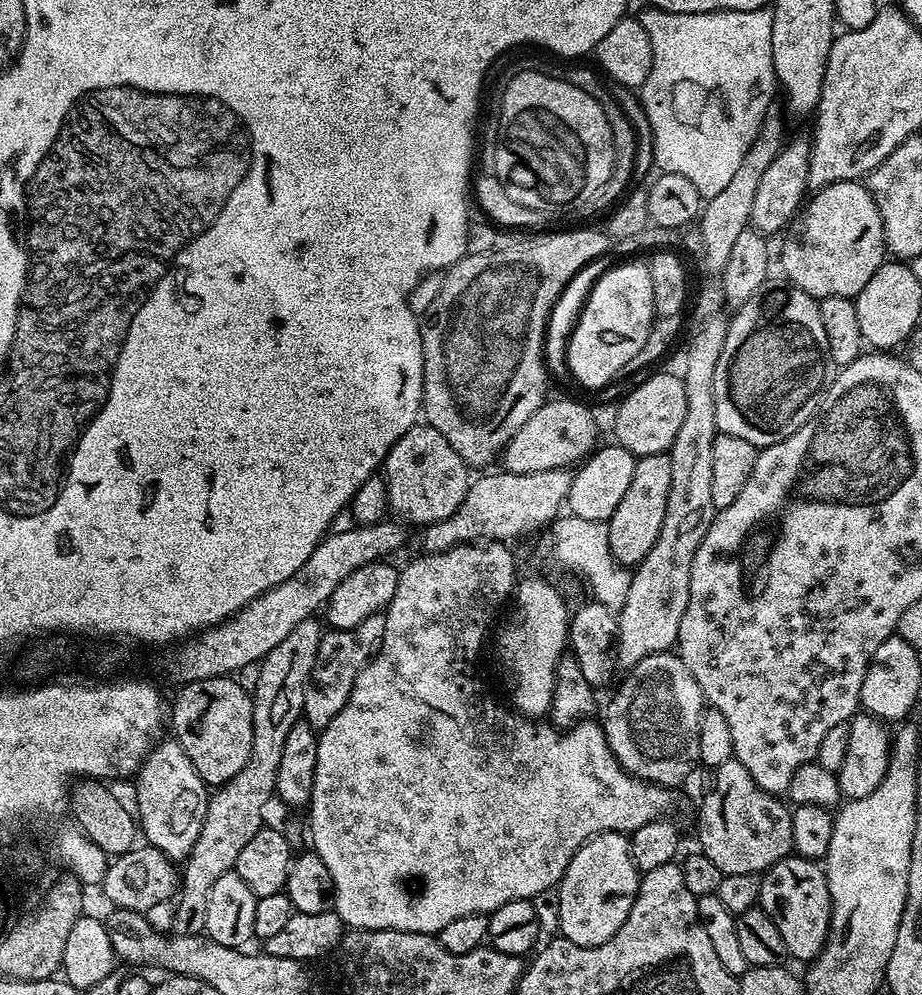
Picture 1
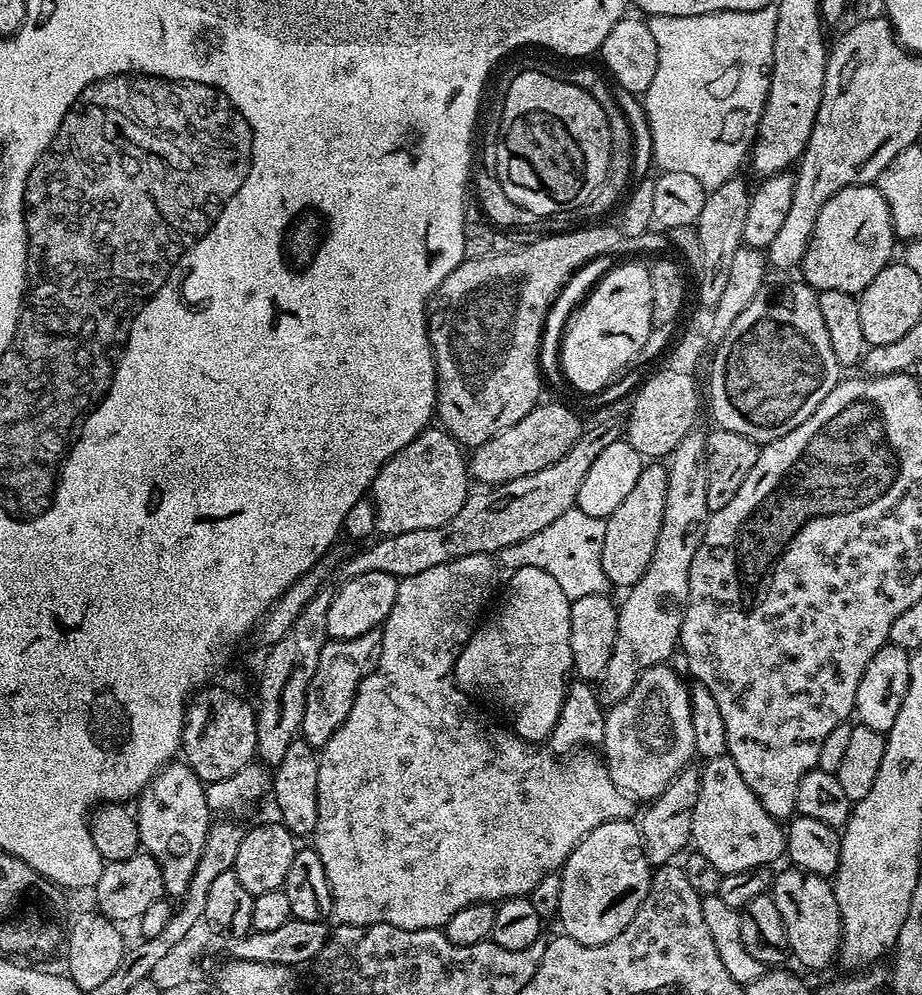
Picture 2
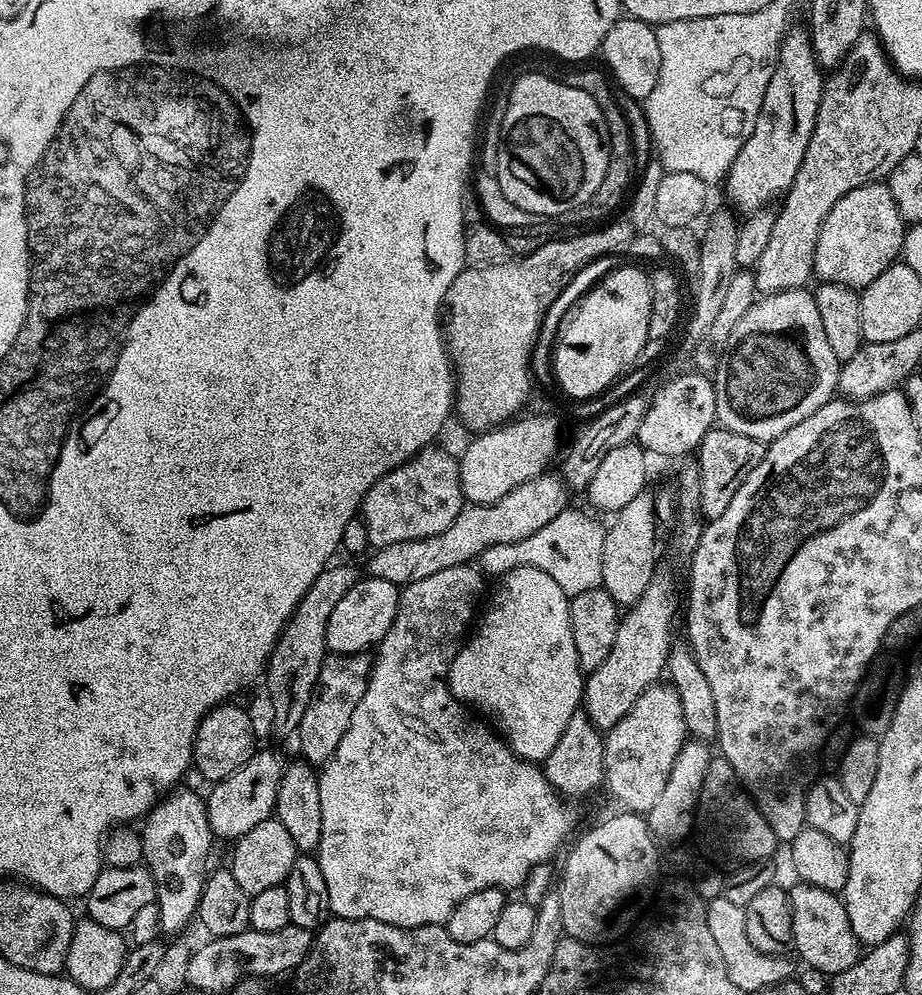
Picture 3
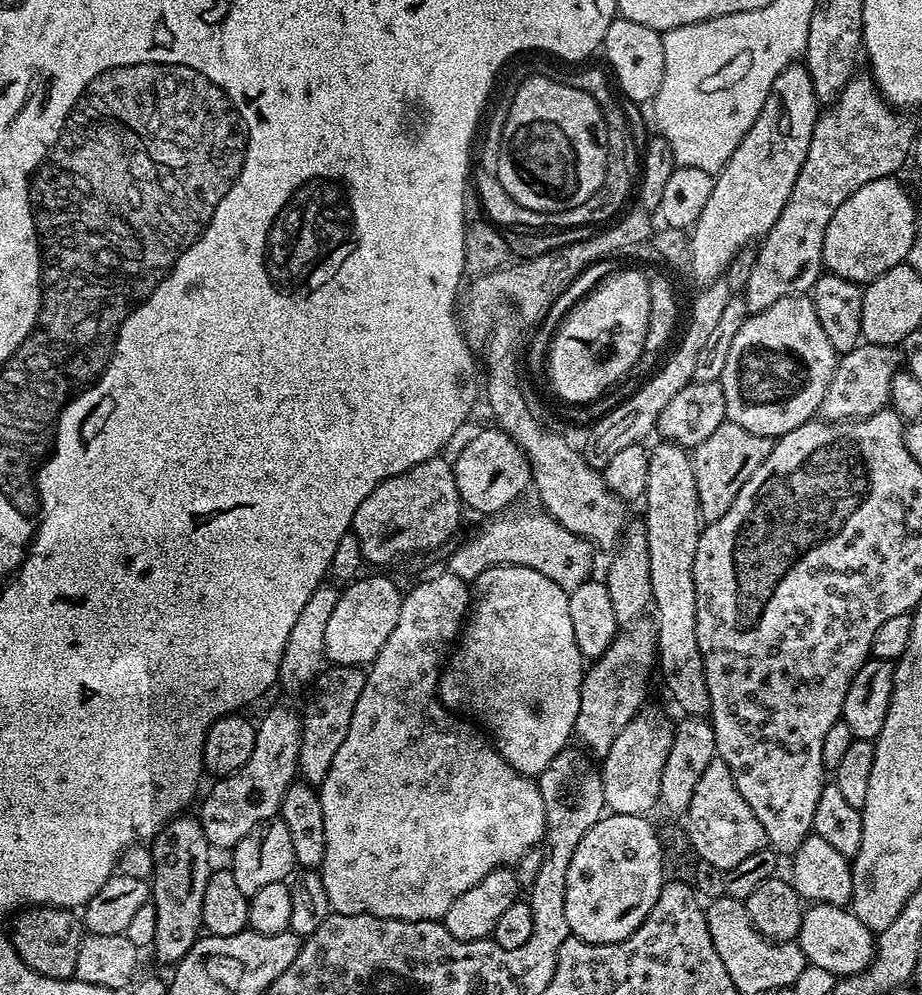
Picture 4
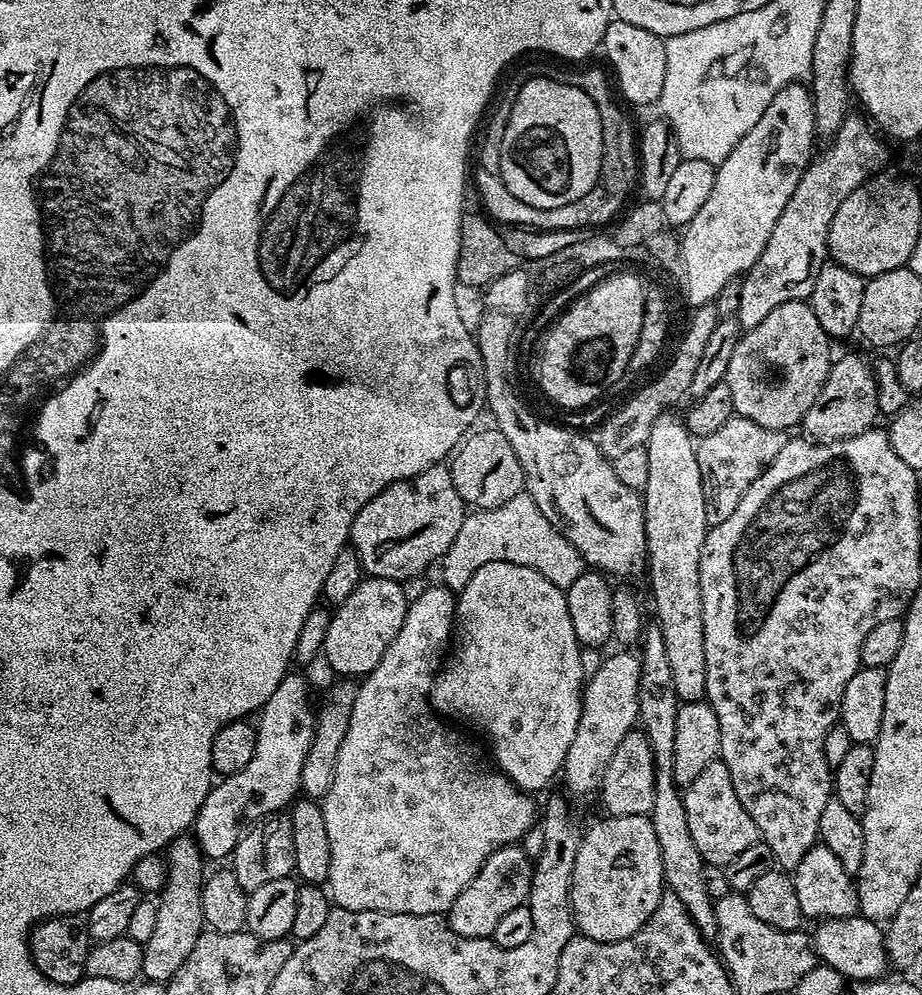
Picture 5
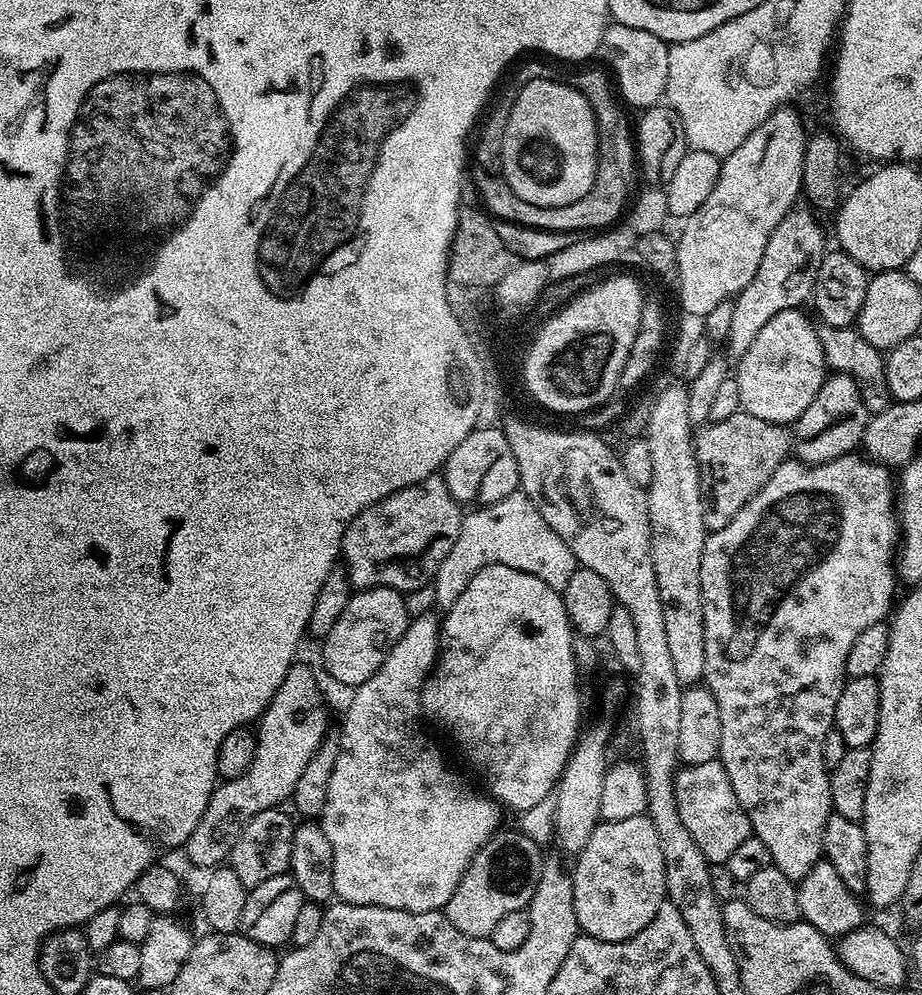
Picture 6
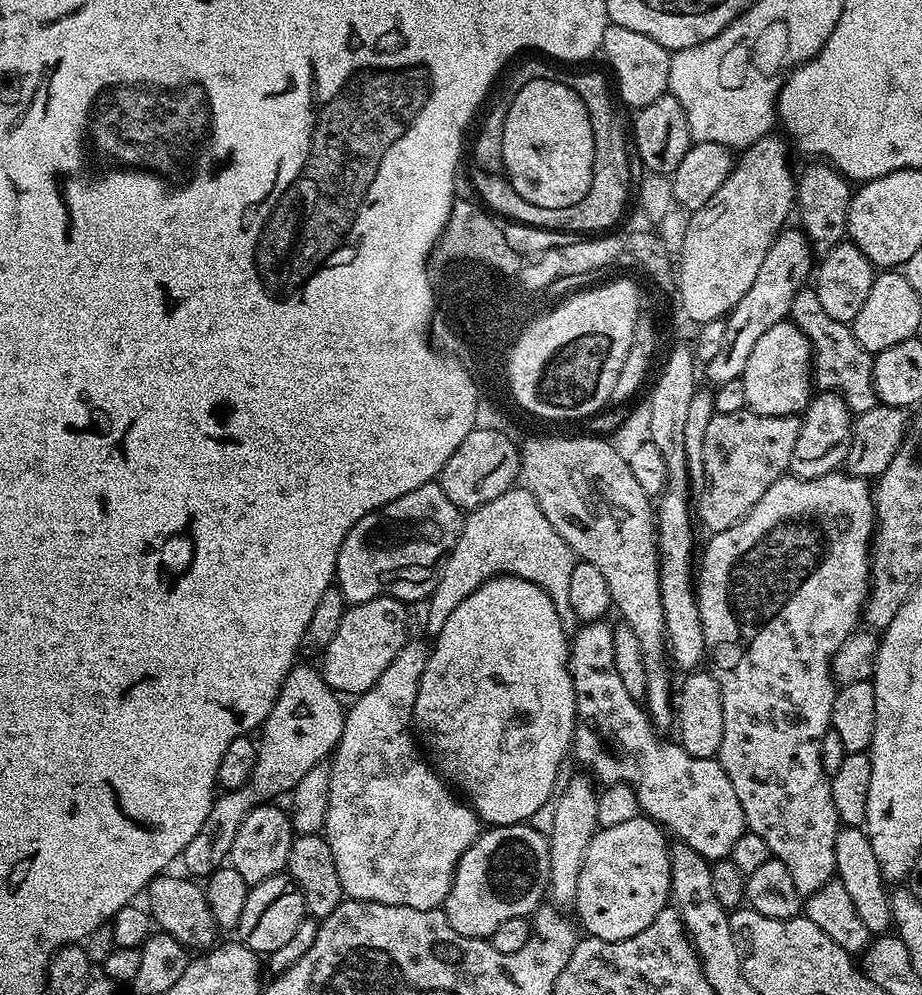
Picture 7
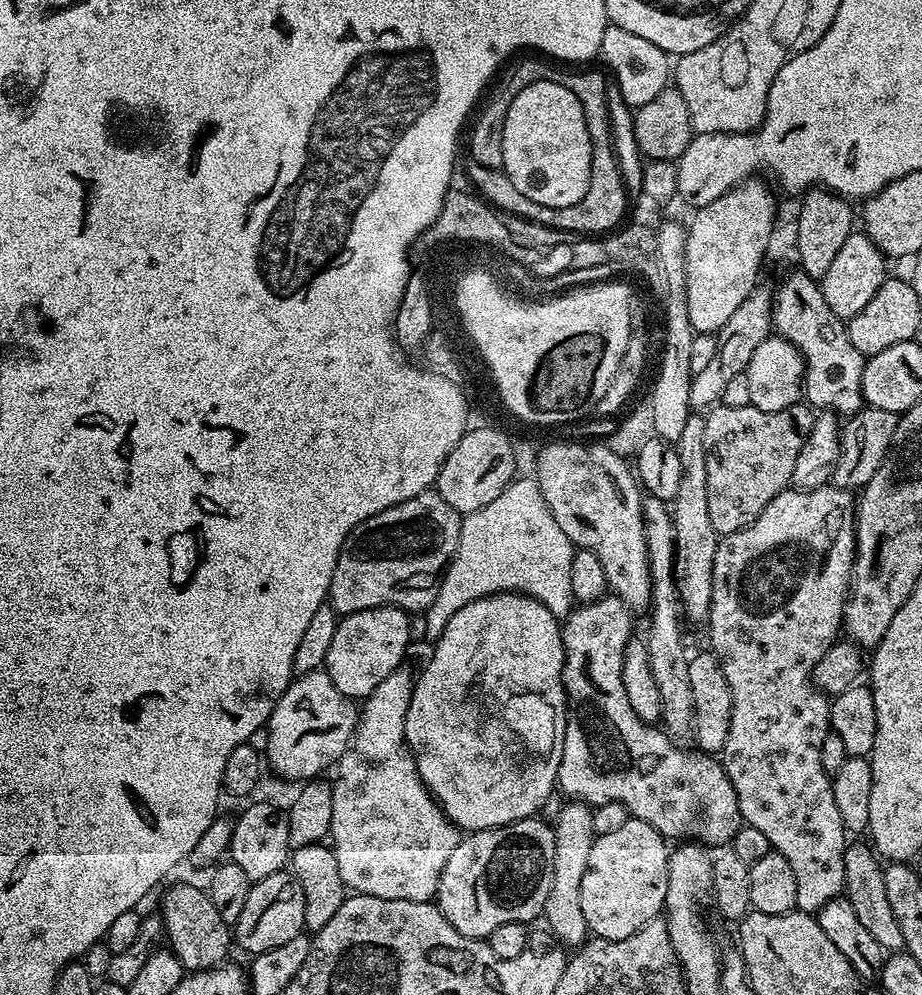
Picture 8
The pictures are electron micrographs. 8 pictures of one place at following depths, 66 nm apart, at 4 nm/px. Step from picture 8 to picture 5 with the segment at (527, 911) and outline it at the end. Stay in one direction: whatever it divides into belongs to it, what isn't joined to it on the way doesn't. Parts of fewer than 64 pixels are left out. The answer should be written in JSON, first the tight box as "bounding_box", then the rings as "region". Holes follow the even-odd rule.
{"bounding_box":[446,843,534,940],"region":[[[519,843],[505,844],[503,848],[494,850],[494,854],[490,854],[490,858],[482,862],[478,874],[464,887],[462,894],[458,894],[446,913],[448,924],[458,934],[479,940],[491,937],[494,926],[498,926],[499,920],[509,910],[526,903],[532,889],[534,860],[520,847]]]}

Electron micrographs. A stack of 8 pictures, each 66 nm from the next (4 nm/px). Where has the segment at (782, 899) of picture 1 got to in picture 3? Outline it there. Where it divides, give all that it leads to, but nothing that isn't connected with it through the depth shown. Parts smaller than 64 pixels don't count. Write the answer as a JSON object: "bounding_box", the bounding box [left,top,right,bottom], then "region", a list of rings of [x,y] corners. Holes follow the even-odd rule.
{"bounding_box":[782,874,850,974],"region":[[[799,874],[793,877],[793,880],[786,881],[784,888],[782,887],[782,895],[787,902],[787,918],[790,922],[791,951],[796,951],[797,958],[806,967],[820,972],[819,974],[843,968],[850,960],[850,935],[837,889]]]}

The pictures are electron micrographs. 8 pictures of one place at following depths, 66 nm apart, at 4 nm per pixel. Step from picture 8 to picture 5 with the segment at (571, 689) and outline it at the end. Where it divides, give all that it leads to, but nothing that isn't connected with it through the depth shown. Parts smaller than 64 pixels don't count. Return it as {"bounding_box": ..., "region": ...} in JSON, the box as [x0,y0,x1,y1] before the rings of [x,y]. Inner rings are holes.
{"bounding_box":[683,759,758,866],"region":[[[716,759],[694,778],[683,789],[686,806],[686,822],[690,822],[690,835],[694,837],[694,846],[698,846],[698,854],[702,854],[705,864],[727,866],[731,860],[738,858],[746,846],[757,843],[758,833],[754,826],[754,818],[746,814],[742,802],[738,802],[738,794],[734,794],[734,782],[730,782],[730,770],[721,760]]]}

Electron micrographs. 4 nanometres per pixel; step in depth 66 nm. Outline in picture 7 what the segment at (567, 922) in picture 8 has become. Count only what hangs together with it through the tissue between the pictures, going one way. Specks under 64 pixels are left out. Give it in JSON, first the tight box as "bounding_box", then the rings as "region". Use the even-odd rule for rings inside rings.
{"bounding_box":[546,775,598,906],"region":[[[587,775],[584,776],[574,777],[565,788],[563,785],[559,789],[551,805],[552,825],[546,828],[550,850],[548,892],[551,899],[560,906],[575,905],[578,894],[578,874],[582,874],[582,862],[586,858],[586,850],[598,831],[598,802],[596,801],[598,788]]]}

